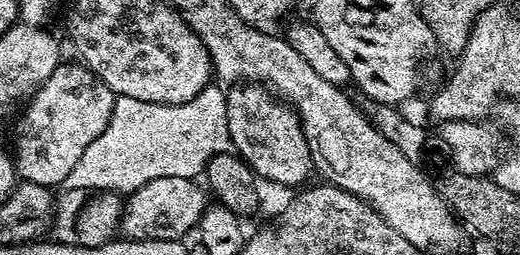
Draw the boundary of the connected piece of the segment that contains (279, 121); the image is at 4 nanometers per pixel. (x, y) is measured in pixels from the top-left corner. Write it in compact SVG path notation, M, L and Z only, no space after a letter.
M259 83L233 84L226 96L226 123L232 148L238 156L257 178L264 180L265 177L276 185L303 186L309 180L308 173L313 172L312 156L295 109L277 99Z

